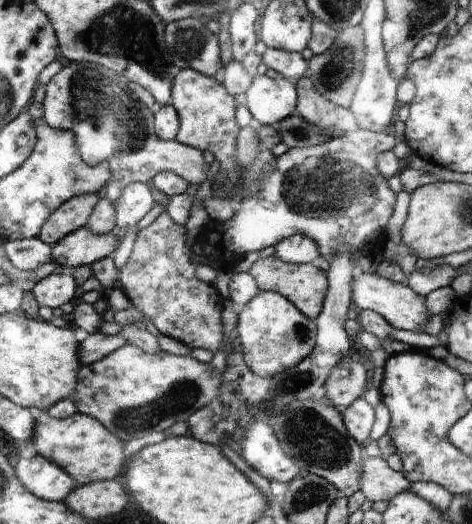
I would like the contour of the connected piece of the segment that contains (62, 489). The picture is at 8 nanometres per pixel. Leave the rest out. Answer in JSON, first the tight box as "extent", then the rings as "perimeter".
{"extent":[17,455,80,502],"perimeter":[[[42,455],[22,459],[17,468],[22,483],[40,499],[66,502],[80,486],[70,473]]]}

